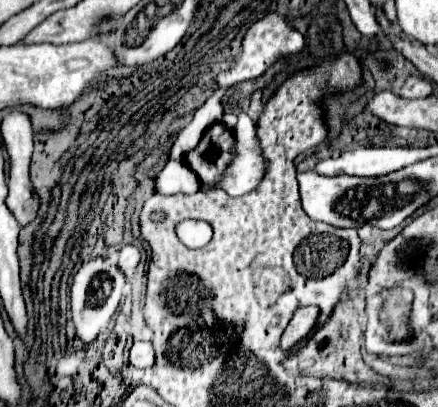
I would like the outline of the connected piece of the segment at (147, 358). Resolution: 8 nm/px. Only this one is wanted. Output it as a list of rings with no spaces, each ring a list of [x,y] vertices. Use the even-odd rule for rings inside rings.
[[[147,341],[133,342],[129,350],[129,361],[137,368],[152,366],[155,362],[155,351],[152,344]]]

